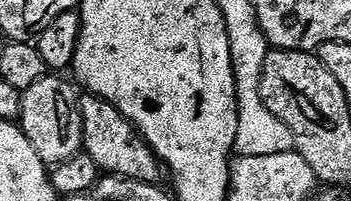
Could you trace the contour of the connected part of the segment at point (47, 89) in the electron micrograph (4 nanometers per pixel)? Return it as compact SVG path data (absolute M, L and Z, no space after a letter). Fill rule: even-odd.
M62 75L41 77L22 95L22 116L20 124L28 143L36 147L36 155L47 165L53 167L83 152L82 148L82 110L80 93L73 84L69 85Z

